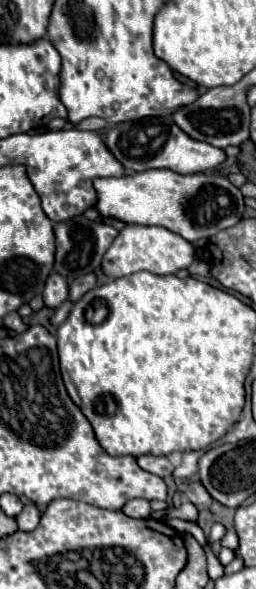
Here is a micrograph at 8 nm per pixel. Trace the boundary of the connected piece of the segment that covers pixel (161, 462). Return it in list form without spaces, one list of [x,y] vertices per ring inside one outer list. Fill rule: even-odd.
[[[145,454],[145,456],[137,458],[137,464],[143,470],[147,470],[147,472],[159,476],[159,478],[171,476],[171,472],[173,472],[173,464],[165,456],[149,456],[149,454]]]

